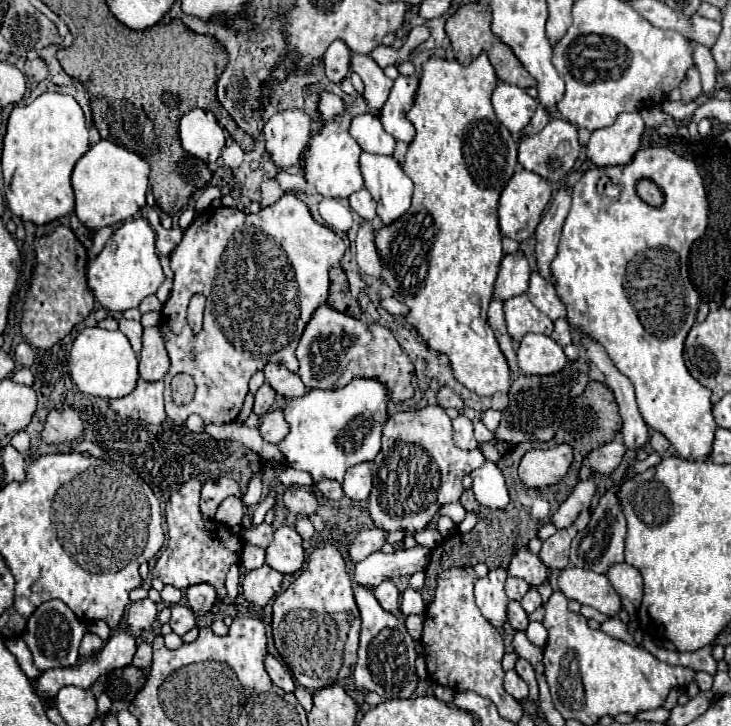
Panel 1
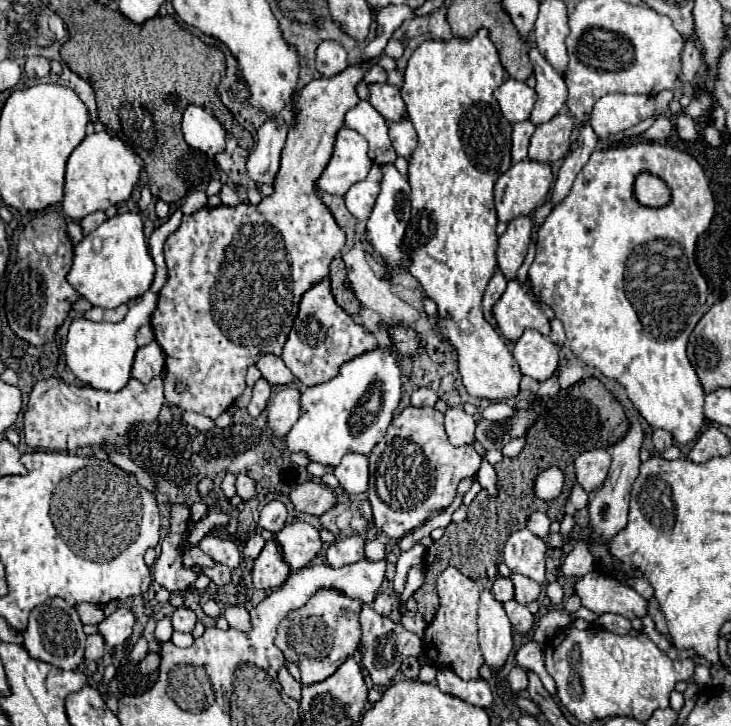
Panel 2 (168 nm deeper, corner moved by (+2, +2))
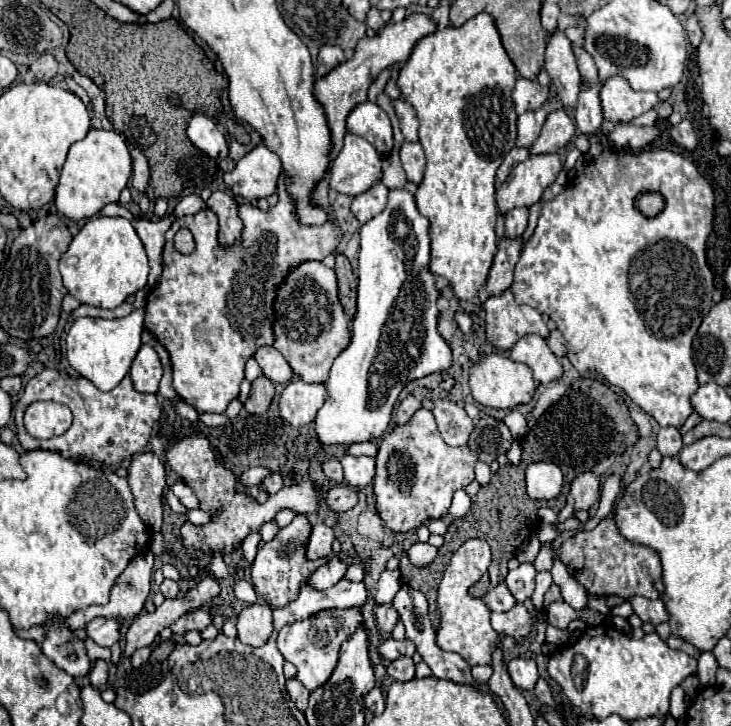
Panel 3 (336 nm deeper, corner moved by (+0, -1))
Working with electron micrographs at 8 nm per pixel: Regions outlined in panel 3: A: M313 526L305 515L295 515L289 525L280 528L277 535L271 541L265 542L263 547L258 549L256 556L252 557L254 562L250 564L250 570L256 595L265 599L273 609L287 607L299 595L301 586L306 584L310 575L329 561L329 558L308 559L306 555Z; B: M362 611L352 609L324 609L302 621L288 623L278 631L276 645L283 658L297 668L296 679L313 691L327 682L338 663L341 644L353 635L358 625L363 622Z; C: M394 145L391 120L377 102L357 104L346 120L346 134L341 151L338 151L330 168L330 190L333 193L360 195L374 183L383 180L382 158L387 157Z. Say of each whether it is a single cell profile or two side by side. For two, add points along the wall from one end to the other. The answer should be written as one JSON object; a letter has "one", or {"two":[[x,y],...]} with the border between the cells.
{"A":"one","B":"one","C":{"two":[[346,132],[350,131],[362,136],[378,152],[381,158]]}}

